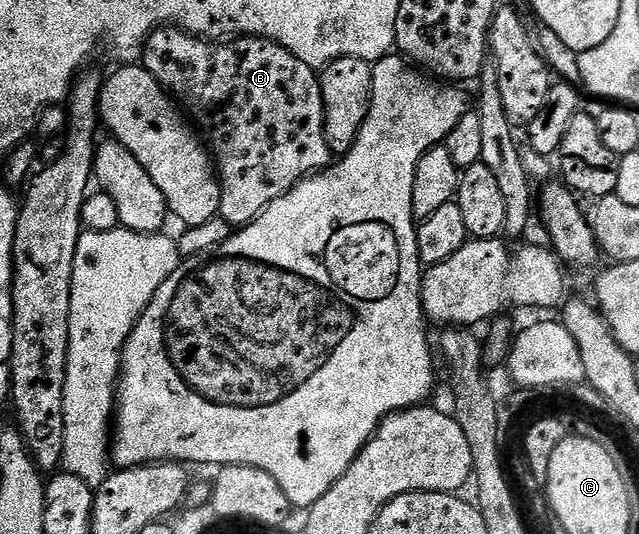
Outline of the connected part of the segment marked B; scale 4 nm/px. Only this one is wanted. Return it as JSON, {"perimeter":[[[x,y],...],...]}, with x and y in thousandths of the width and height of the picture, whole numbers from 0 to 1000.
{"perimeter":[[[255,51],[243,56],[241,62],[236,64],[236,69],[225,88],[222,105],[224,103],[224,110],[219,110],[221,120],[249,152],[254,165],[258,167],[268,182],[283,191],[290,210],[300,221],[302,232],[313,243],[315,255],[326,266],[326,279],[332,288],[332,300],[338,311],[341,335],[347,341],[347,363],[344,365],[341,404],[349,406],[360,423],[383,425],[396,419],[399,410],[408,403],[416,390],[432,380],[432,376],[443,369],[451,358],[457,358],[469,341],[477,339],[480,331],[509,318],[512,311],[518,307],[520,288],[510,266],[507,178],[504,176],[502,142],[499,142],[493,129],[482,125],[482,118],[469,118],[469,110],[463,110],[463,103],[457,103],[457,96],[451,96],[444,88],[438,88],[424,77],[415,77],[410,69],[376,69],[355,75],[352,81],[336,81],[327,73],[307,69],[302,62],[293,62],[288,54]]]}

